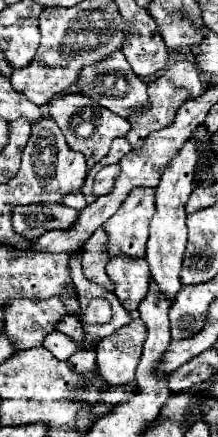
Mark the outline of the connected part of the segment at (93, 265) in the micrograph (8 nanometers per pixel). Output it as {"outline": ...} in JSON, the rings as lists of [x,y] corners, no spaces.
{"outline":[[[103,228],[95,230],[95,234],[83,244],[83,250],[79,256],[83,262],[83,270],[89,272],[87,280],[113,292],[113,282],[109,280],[109,276],[105,272],[105,266],[107,266],[111,256],[107,254],[107,234]]]}

